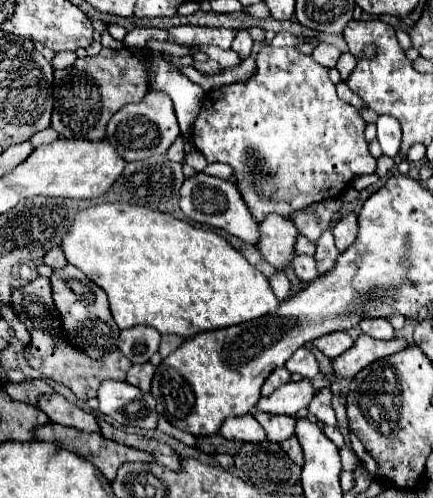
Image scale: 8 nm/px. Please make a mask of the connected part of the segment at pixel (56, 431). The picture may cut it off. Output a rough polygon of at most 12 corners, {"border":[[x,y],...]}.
{"border":[[49,422],[35,438],[93,462],[109,482],[125,462],[153,462],[143,450]]}

